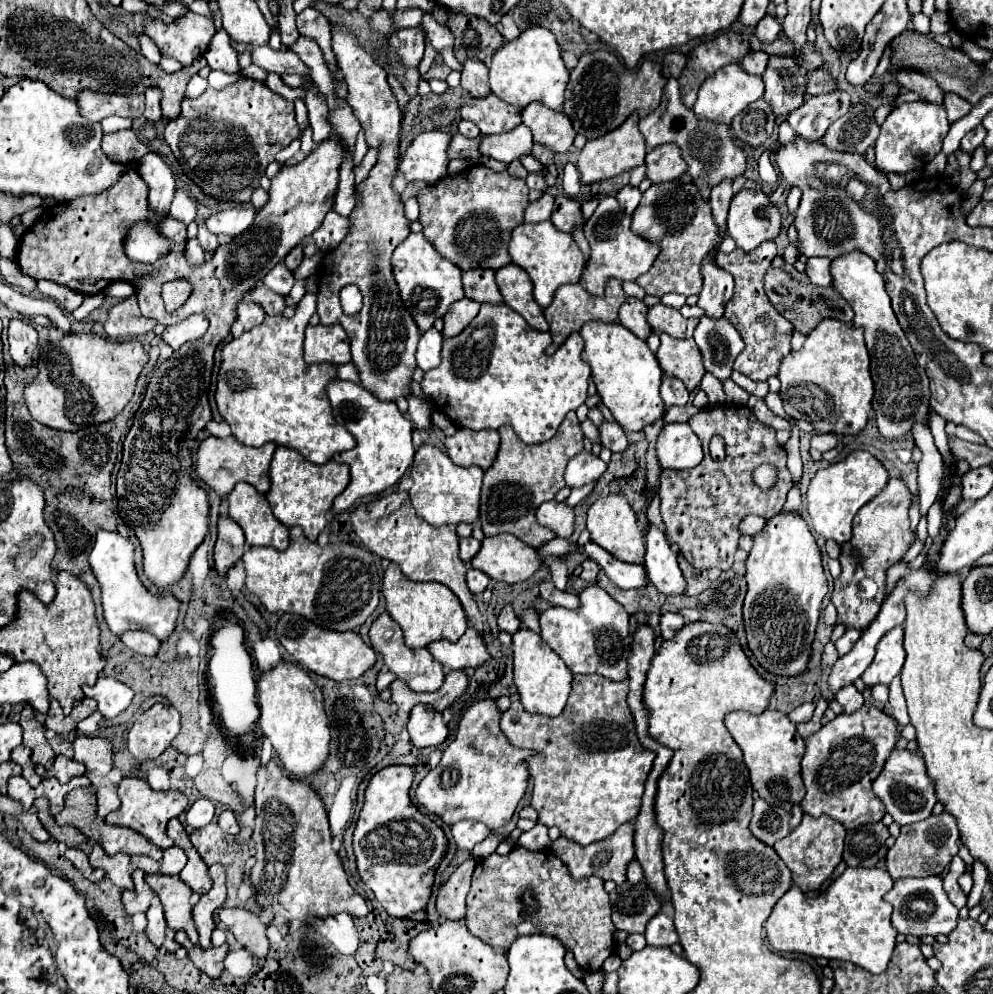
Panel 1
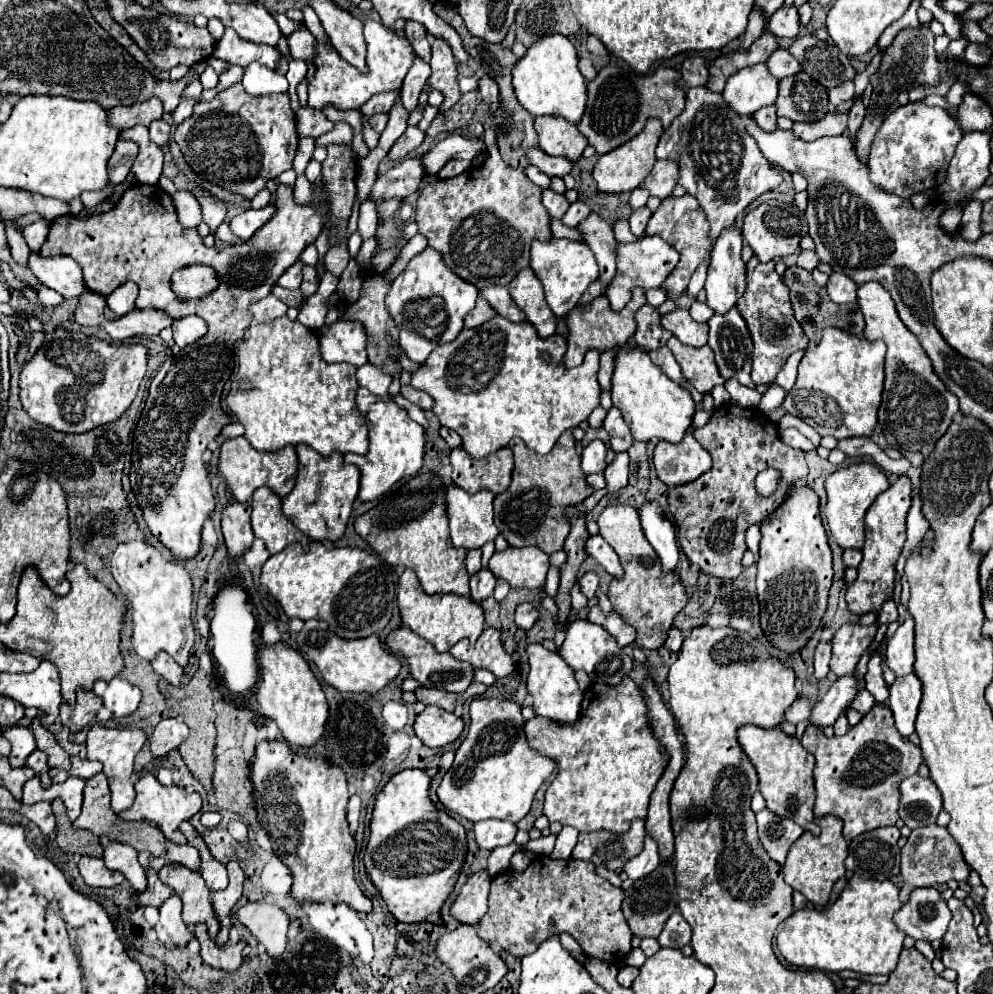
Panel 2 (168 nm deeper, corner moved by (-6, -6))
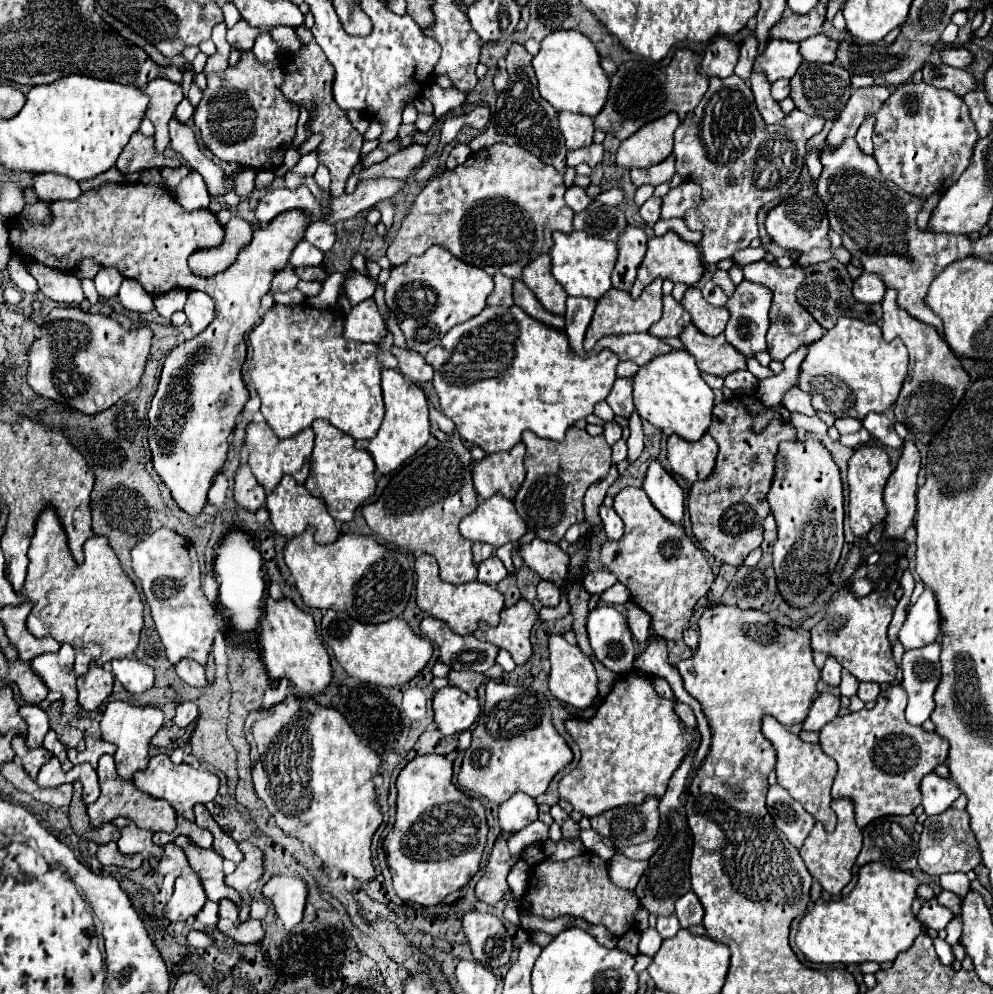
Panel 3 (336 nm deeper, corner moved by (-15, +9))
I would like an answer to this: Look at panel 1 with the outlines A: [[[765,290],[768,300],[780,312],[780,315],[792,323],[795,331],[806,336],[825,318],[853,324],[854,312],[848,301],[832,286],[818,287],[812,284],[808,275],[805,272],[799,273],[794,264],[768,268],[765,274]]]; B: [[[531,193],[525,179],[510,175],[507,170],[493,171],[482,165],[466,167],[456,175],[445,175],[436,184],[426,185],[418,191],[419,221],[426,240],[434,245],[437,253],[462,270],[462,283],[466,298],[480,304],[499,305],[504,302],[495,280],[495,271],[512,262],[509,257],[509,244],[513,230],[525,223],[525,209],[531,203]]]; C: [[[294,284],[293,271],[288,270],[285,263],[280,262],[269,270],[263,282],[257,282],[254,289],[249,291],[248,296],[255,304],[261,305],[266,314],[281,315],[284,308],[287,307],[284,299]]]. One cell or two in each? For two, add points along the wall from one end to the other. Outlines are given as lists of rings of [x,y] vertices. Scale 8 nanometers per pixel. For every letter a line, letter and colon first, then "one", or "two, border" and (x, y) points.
A: one
B: two, border (463, 272), (469, 268), (490, 268), (494, 272)
C: two, border (263, 282), (267, 288), (285, 296)

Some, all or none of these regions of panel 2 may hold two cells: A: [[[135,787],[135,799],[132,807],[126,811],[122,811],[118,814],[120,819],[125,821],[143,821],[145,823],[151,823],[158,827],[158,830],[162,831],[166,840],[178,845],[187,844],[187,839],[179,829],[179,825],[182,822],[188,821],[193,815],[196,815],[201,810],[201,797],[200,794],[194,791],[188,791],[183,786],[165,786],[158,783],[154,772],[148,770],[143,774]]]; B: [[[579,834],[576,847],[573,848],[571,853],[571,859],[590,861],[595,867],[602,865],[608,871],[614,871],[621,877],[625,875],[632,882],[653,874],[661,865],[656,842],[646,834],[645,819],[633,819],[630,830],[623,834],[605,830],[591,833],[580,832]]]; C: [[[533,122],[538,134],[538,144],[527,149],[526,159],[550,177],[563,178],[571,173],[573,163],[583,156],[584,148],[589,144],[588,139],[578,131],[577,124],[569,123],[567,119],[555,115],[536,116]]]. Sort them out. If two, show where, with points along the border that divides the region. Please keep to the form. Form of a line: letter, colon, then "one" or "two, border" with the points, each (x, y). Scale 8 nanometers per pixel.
A: one
B: two, border (646, 835), (641, 851), (622, 868), (624, 874)
C: two, border (538, 145), (547, 154), (561, 156), (573, 162)

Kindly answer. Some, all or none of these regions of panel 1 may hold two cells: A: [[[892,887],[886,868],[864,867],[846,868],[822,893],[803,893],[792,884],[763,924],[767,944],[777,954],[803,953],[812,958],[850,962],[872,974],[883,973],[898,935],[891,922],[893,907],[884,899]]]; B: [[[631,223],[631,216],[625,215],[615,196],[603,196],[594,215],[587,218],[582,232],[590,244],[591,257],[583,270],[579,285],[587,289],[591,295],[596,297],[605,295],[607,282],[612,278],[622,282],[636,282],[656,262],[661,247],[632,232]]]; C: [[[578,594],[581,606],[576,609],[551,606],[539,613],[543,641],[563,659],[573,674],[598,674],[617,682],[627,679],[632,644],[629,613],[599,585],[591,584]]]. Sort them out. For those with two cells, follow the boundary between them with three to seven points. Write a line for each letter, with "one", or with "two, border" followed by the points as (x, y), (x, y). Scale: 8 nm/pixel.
A: one
B: one
C: one

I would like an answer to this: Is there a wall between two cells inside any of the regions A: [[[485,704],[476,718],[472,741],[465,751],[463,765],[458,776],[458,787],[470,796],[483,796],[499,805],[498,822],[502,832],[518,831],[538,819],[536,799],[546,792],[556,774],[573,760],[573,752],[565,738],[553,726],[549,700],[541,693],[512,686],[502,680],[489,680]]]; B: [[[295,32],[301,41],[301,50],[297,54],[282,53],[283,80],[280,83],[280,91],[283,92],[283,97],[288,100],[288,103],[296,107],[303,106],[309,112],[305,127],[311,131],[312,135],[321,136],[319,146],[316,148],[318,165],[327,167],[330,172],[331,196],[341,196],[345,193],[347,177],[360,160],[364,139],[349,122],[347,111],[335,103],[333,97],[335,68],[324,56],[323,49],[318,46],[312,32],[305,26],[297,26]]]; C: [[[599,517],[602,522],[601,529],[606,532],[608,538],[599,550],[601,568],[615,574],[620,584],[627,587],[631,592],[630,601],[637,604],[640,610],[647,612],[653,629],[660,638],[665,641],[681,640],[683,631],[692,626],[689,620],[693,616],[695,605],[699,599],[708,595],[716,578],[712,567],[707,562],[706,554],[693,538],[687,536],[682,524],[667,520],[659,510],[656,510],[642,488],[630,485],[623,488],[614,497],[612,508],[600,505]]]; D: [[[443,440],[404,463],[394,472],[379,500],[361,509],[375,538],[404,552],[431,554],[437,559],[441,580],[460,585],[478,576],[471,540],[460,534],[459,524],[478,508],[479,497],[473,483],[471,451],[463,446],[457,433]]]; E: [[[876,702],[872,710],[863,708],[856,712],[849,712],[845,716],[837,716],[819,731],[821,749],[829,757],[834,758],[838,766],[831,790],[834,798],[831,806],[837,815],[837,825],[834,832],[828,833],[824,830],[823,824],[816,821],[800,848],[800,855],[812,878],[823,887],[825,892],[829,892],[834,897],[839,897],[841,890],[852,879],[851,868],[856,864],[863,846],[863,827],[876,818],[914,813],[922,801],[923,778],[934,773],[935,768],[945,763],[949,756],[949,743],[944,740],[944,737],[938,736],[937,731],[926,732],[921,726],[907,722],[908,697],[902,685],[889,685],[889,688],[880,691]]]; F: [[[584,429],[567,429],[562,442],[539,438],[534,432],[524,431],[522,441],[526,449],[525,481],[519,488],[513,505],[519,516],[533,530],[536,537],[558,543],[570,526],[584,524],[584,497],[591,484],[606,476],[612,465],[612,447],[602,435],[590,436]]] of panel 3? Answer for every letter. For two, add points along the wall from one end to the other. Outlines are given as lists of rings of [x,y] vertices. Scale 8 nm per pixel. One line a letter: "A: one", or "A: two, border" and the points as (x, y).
A: two, border (535, 799), (531, 795), (519, 790), (499, 805)
B: one
C: two, border (612, 507), (623, 522), (623, 532), (617, 539), (608, 539)
D: one
E: two, border (833, 799), (845, 797), (851, 801), (854, 821), (861, 829)
F: one

